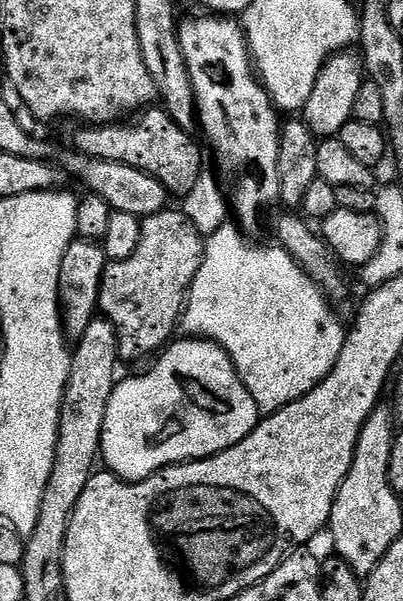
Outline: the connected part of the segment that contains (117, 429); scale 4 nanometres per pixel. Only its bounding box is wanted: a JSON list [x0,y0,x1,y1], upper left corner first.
[100,338,256,482]

